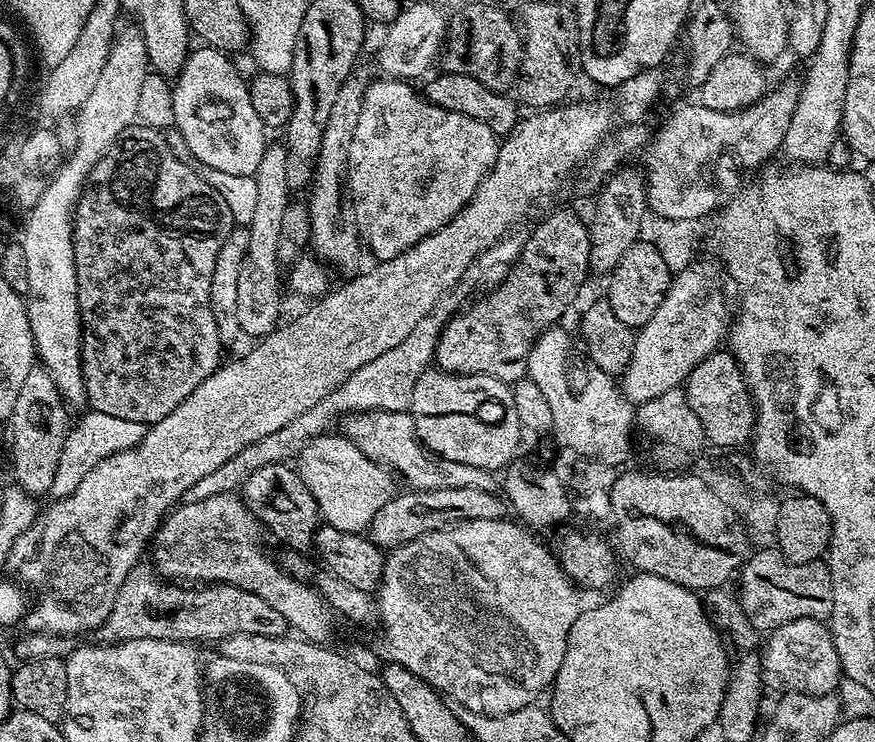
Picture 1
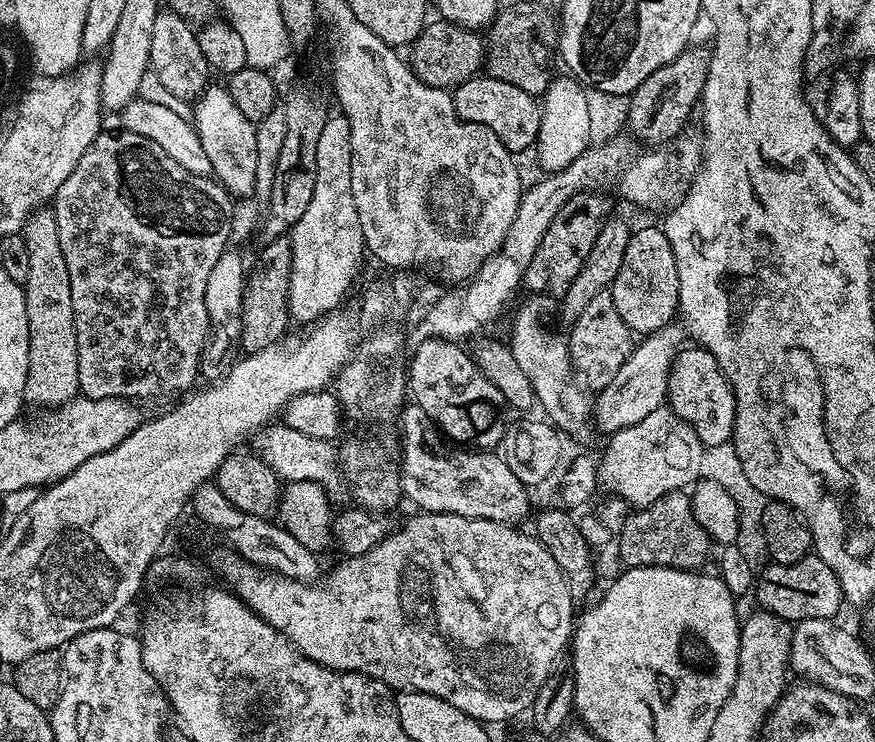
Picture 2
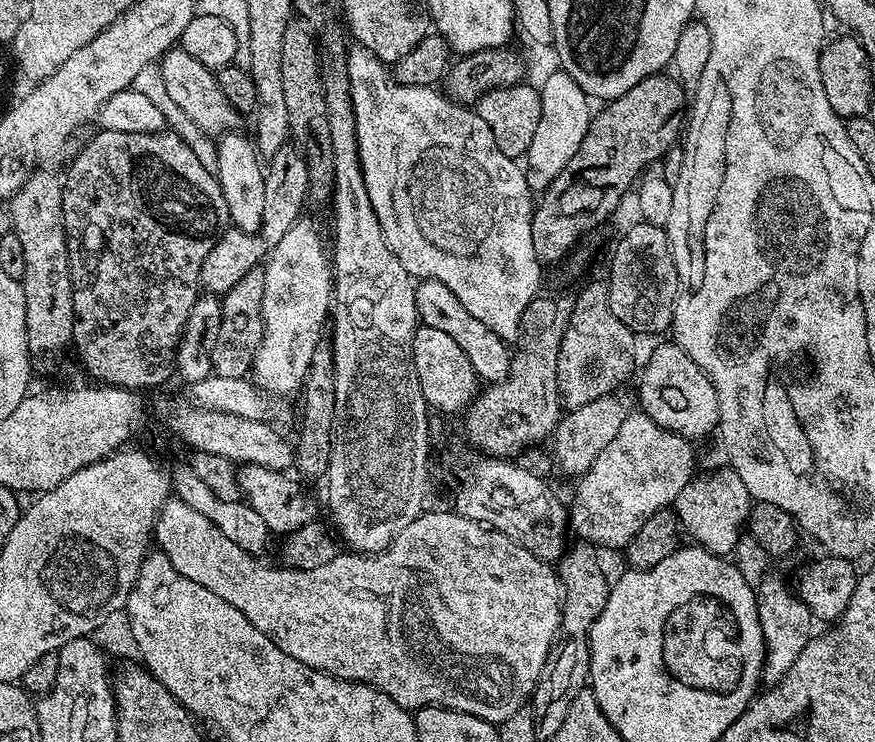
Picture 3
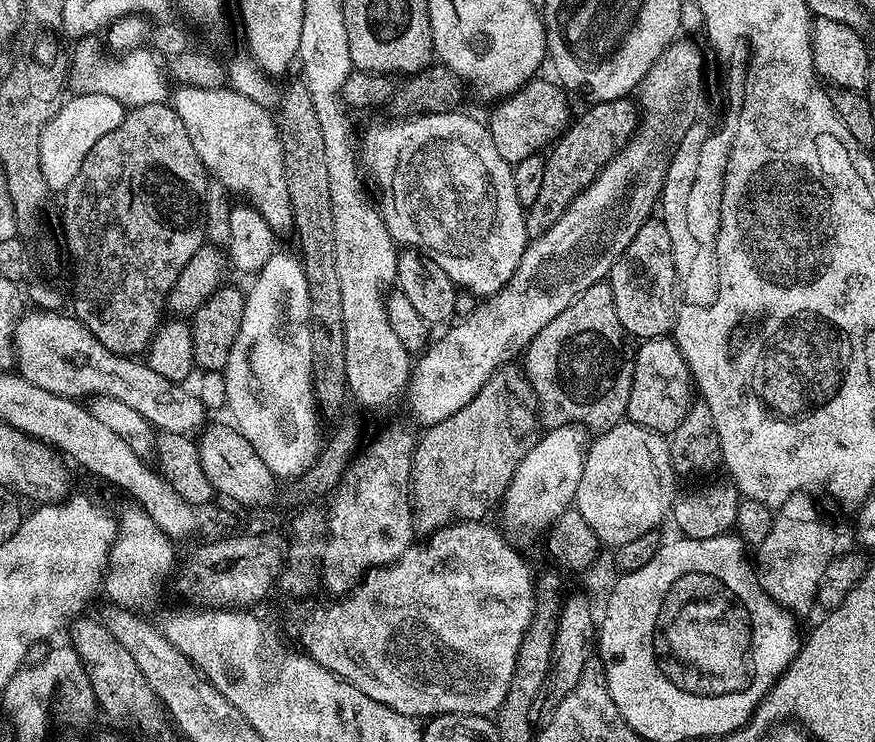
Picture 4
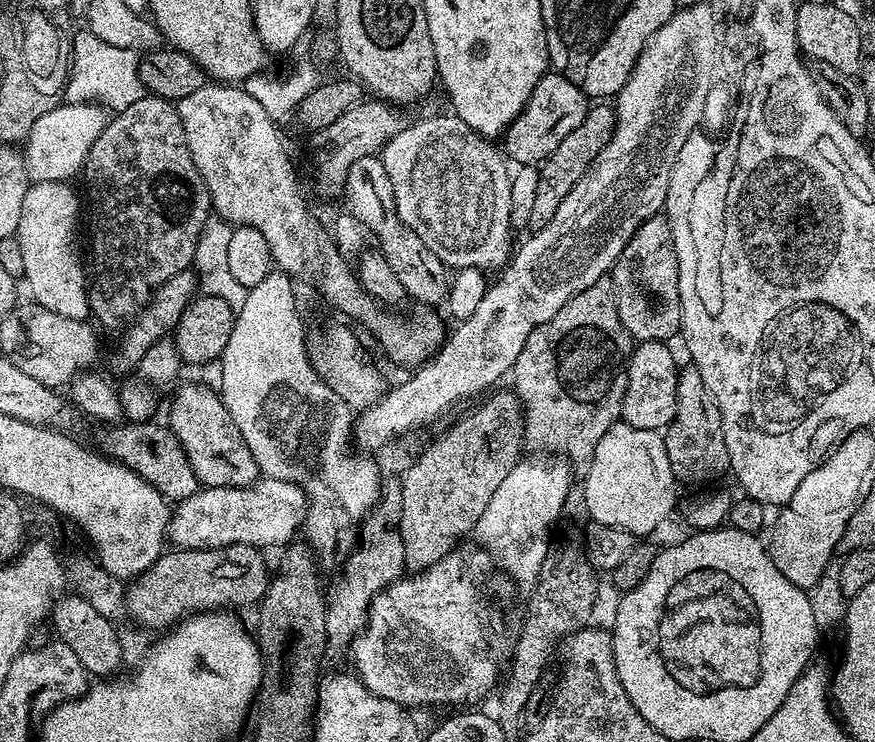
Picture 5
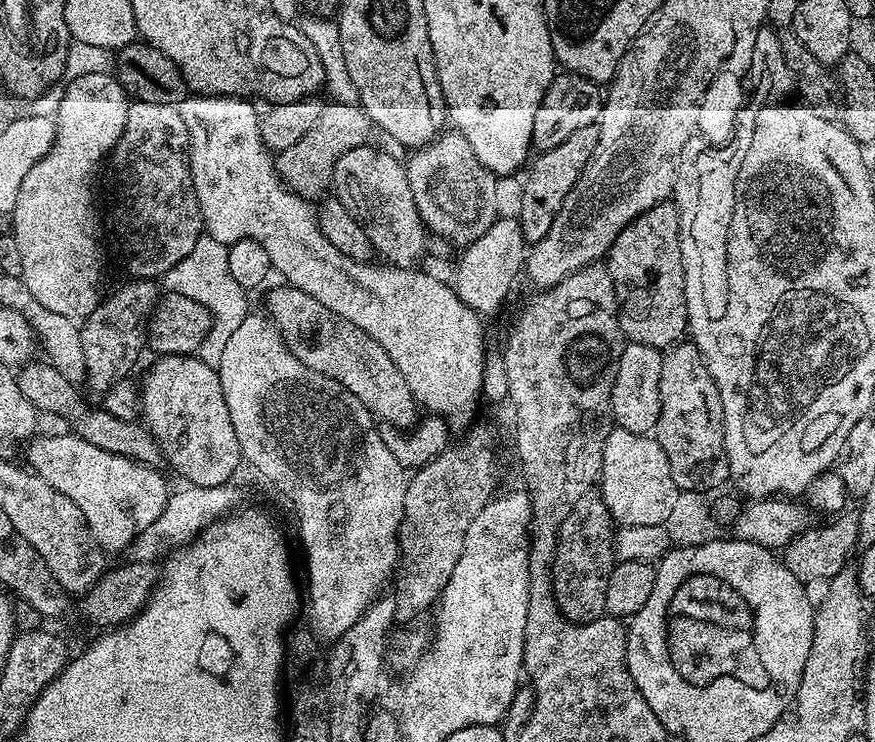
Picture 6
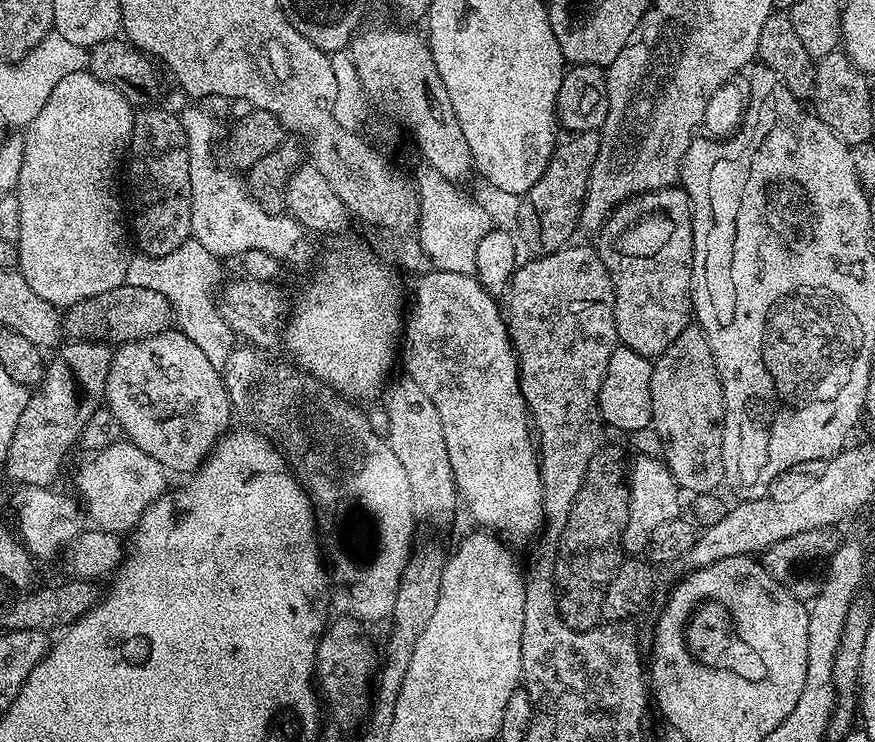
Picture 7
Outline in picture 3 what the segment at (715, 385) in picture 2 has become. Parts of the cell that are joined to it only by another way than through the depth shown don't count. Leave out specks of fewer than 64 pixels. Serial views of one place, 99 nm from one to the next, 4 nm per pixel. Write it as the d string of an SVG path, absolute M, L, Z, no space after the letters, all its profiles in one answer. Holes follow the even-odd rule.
M674 342L667 343L658 345L649 354L648 361L644 364L644 369L642 369L643 364L639 369L640 404L638 404L638 408L639 411L645 412L651 420L658 422L658 426L683 436L689 442L697 442L696 440L702 439L703 436L708 436L711 432L713 435L717 431L720 423L718 394L714 394L714 386L707 374L698 366L698 362L694 362L694 358L690 358L690 354L686 354L686 350L682 350L682 346L678 346Z

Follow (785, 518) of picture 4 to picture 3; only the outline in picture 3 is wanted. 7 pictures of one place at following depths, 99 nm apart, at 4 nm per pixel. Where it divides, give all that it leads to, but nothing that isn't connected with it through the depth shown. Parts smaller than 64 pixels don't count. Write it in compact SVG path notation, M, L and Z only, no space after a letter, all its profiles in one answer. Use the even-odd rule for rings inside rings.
M772 574L765 575L756 588L756 605L758 606L758 622L762 626L764 635L764 671L762 680L765 685L777 684L794 666L798 654L802 654L804 647L814 635L814 617L811 610L805 606L791 587L788 588Z

